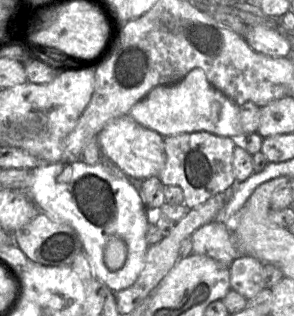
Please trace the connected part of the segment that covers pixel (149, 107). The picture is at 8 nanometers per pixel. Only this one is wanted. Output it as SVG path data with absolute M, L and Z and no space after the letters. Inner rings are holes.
M199 68L191 70L181 80L154 87L128 113L142 126L163 137L206 131L240 141L244 135L239 116L239 105L216 89Z

